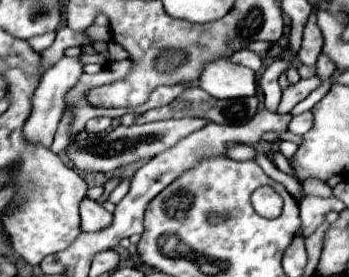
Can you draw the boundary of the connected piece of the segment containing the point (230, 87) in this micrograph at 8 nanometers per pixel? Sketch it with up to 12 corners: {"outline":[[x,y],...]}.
{"outline":[[218,58],[198,86],[214,98],[256,94],[256,74]]}

